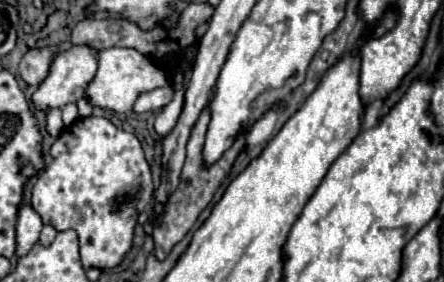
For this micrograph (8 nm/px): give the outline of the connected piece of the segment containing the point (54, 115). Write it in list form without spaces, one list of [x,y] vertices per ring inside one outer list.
[[[51,108],[47,114],[47,132],[51,136],[59,136],[63,132],[63,118],[61,118],[61,110],[59,108]]]

